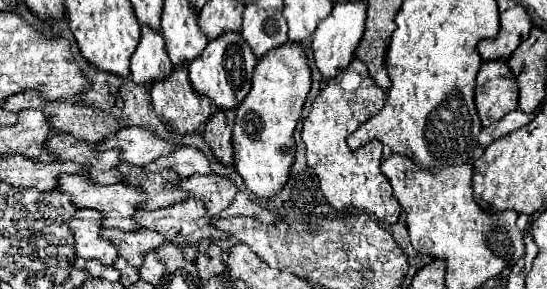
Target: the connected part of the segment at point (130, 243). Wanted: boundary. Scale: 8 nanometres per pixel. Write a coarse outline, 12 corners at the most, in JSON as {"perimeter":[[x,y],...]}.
{"perimeter":[[105,230],[119,256],[141,266],[141,248],[157,248],[163,236],[153,230]]}

